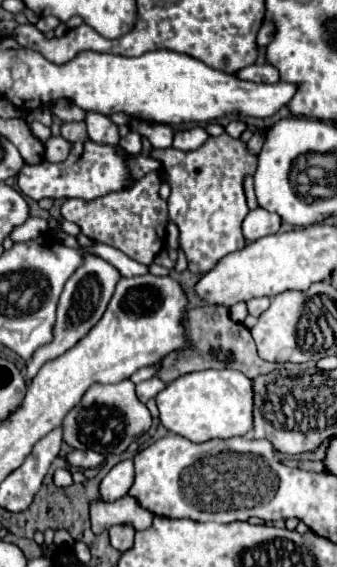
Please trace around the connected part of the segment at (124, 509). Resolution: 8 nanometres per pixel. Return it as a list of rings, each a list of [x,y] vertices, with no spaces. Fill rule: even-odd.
[[[122,496],[114,502],[106,502],[102,498],[90,502],[90,526],[94,534],[102,534],[114,524],[132,522],[136,530],[146,530],[152,522],[154,514],[138,504],[134,496]]]

